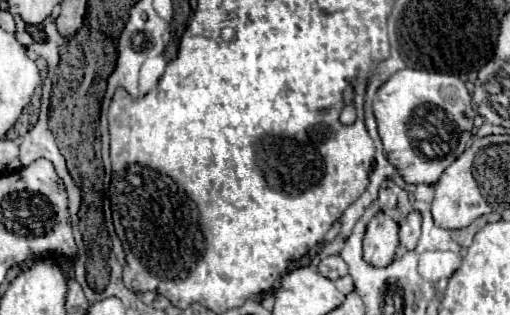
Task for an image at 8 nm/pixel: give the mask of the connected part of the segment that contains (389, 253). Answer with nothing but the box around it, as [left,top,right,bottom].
[364,212,398,266]

